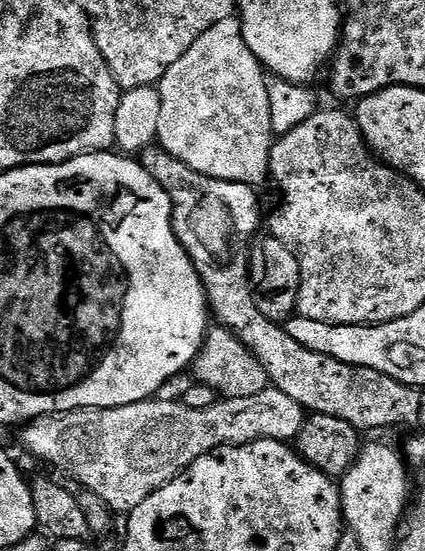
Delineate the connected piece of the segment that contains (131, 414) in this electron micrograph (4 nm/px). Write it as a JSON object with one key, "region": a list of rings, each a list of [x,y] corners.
{"region":[[[272,386],[263,389],[259,394],[255,394],[255,398],[218,399],[217,404],[215,406],[207,406],[207,410],[191,410],[184,402],[177,401],[176,404],[173,400],[161,399],[144,400],[143,402],[135,402],[131,406],[119,406],[118,408],[87,408],[80,412],[56,412],[54,416],[40,416],[37,420],[28,421],[24,425],[25,444],[29,447],[31,455],[38,456],[41,460],[46,460],[46,465],[63,469],[72,479],[81,483],[82,489],[99,494],[99,498],[103,498],[103,502],[108,508],[113,509],[114,513],[128,514],[135,510],[135,506],[139,506],[139,502],[143,502],[148,496],[155,494],[163,486],[167,486],[175,477],[183,475],[196,460],[203,458],[207,453],[214,452],[217,448],[224,448],[230,444],[250,444],[259,439],[296,441],[307,419],[306,409],[301,408],[299,402],[295,402],[295,398],[287,398],[284,390]]]}

